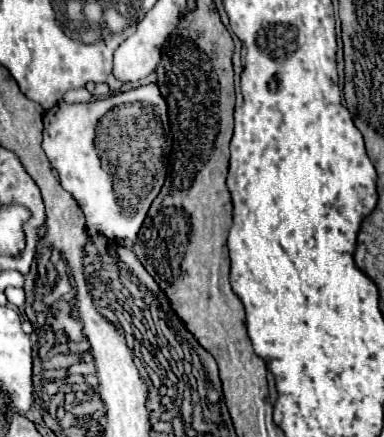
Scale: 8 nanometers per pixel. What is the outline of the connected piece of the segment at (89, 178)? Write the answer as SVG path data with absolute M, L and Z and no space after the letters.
M157 84L81 104L65 104L59 100L51 110L45 112L43 122L43 150L51 166L57 170L61 186L77 200L81 212L85 214L87 236L95 238L101 234L113 242L111 246L133 248L149 206L165 182L169 162L165 158L171 152L167 102L163 100Z

